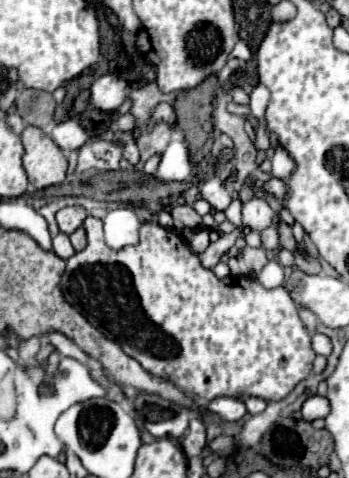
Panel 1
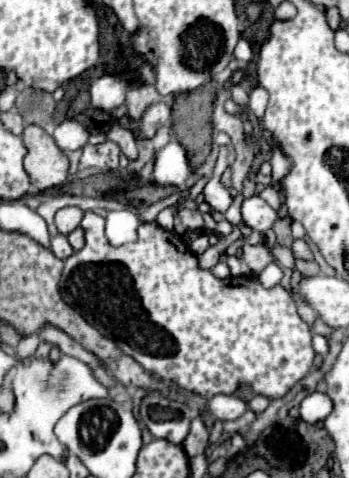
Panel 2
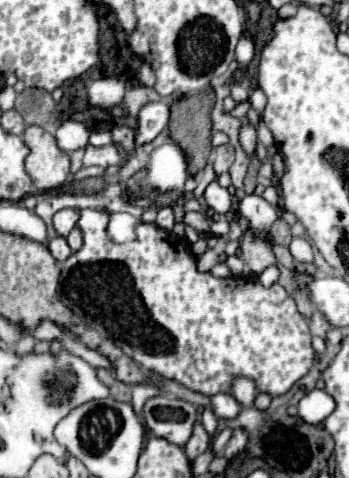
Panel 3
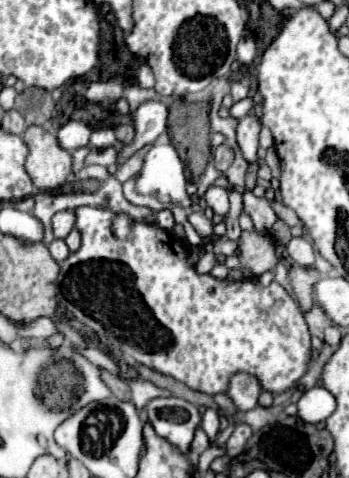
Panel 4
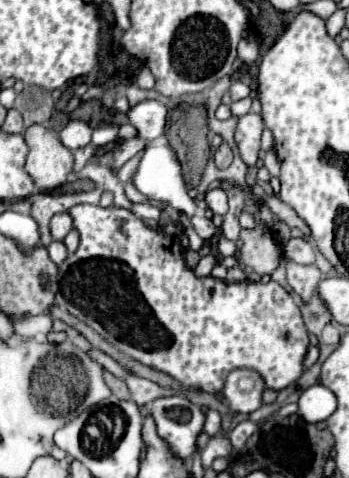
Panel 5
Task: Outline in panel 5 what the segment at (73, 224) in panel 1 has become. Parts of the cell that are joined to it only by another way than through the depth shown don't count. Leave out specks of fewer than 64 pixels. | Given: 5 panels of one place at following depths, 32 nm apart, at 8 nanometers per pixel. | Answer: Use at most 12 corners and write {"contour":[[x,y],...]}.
{"contour":[[60,212],[50,220],[54,240],[72,230],[72,216]]}

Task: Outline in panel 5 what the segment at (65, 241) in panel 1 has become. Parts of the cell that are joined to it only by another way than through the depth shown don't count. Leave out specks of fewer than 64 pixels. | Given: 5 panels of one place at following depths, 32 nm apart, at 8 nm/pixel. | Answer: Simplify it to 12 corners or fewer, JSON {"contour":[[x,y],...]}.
{"contour":[[60,240],[48,246],[48,254],[56,264],[68,256]]}

